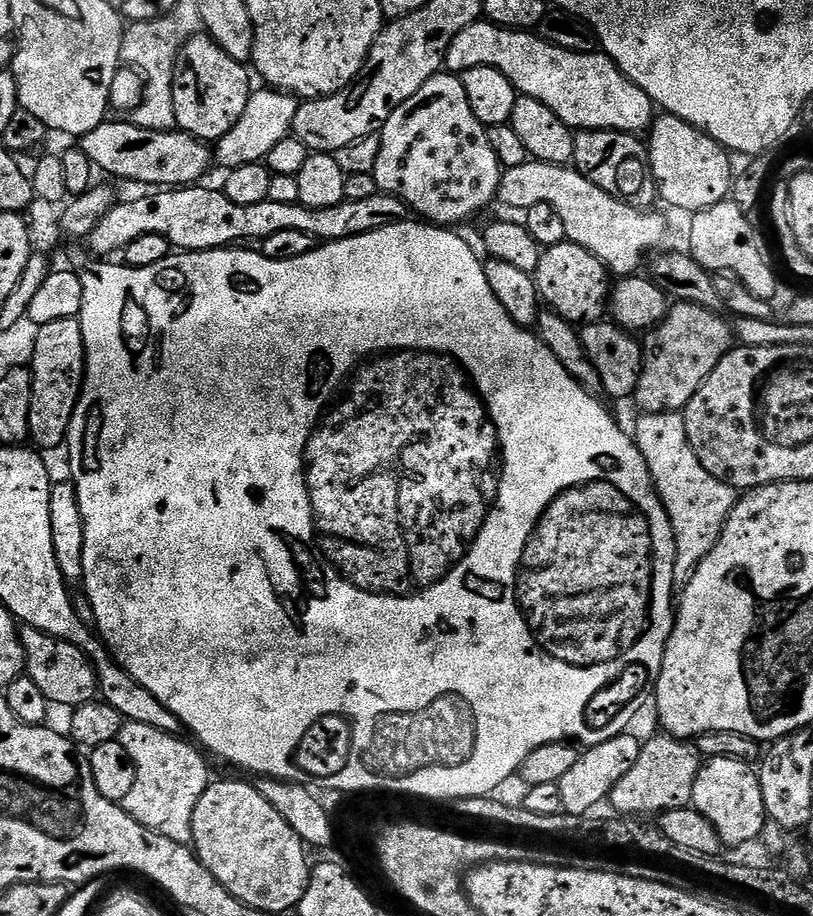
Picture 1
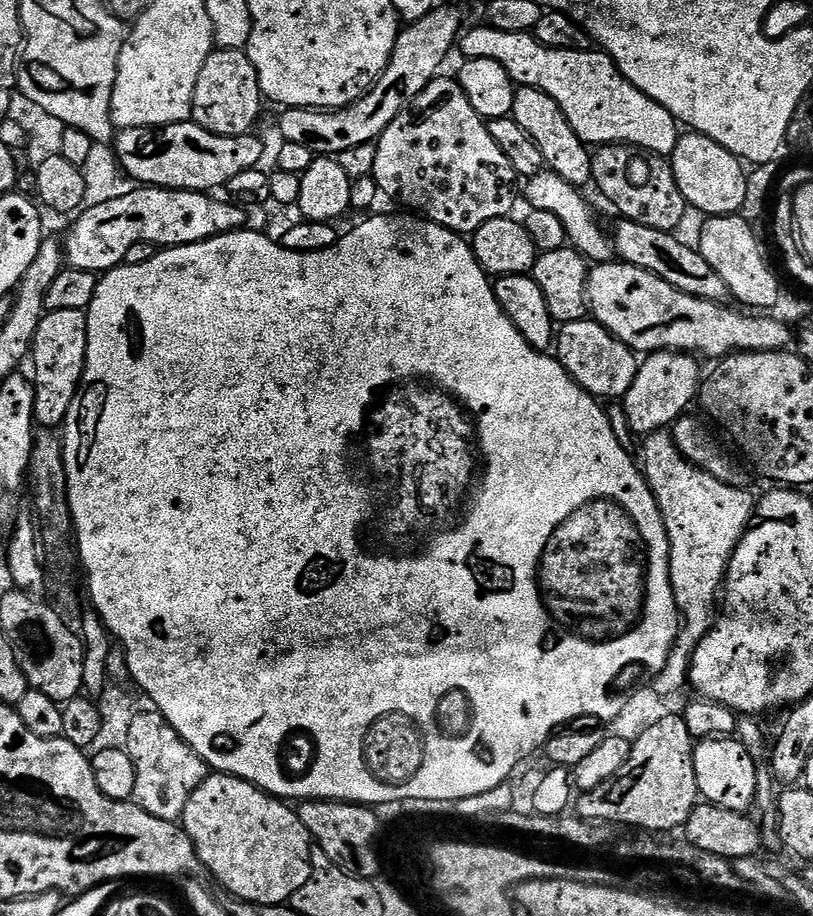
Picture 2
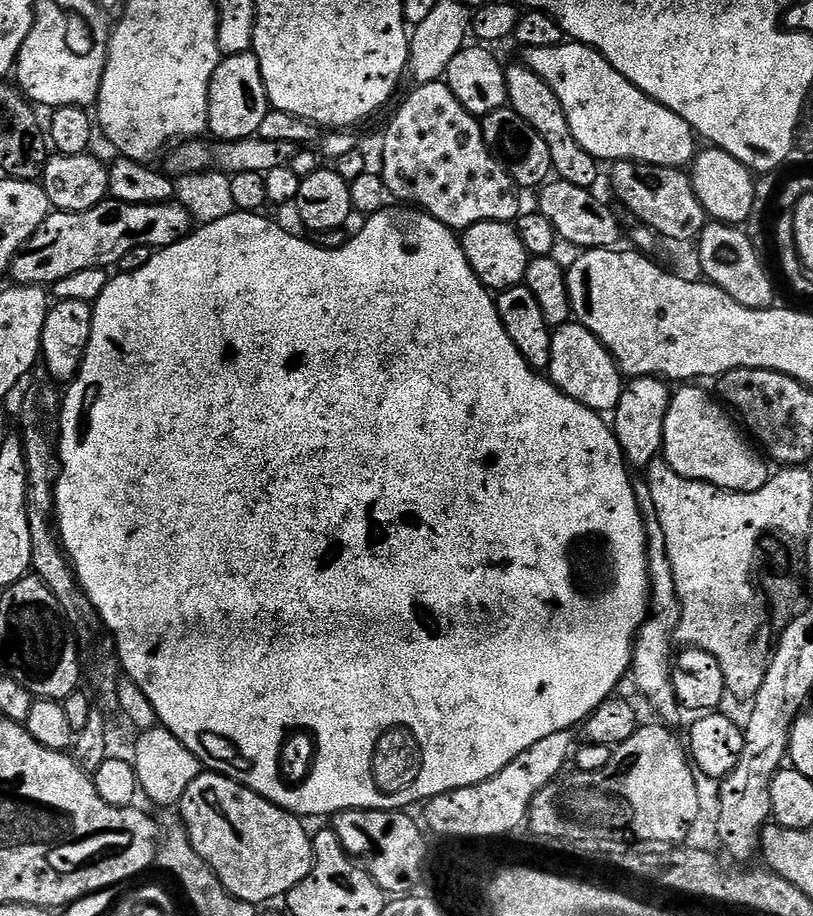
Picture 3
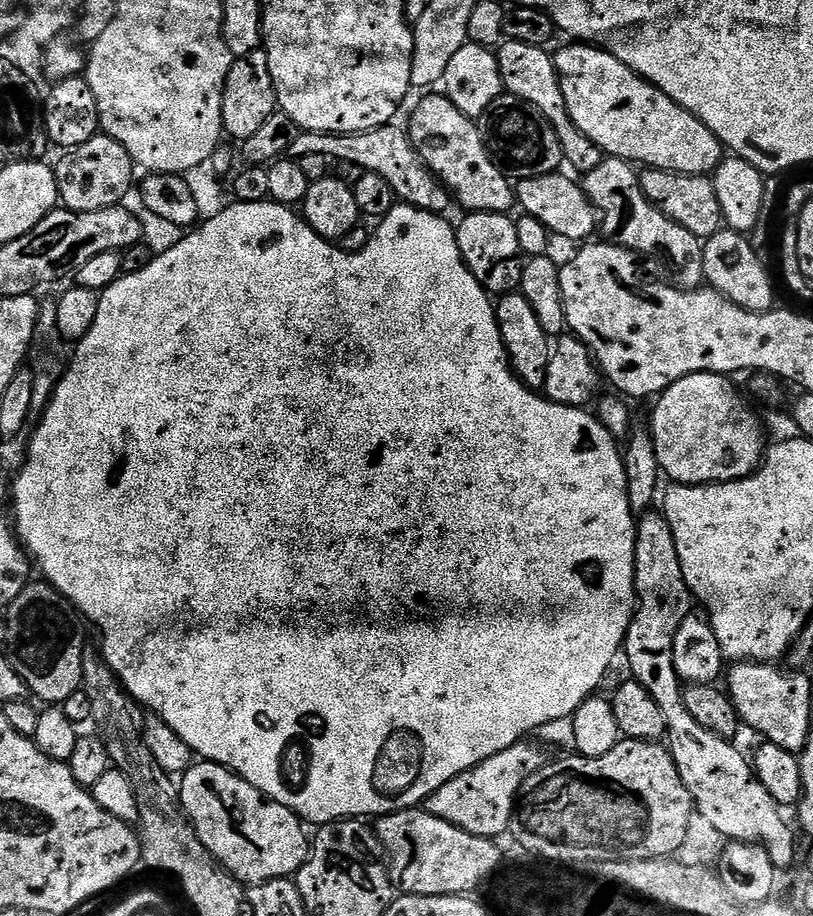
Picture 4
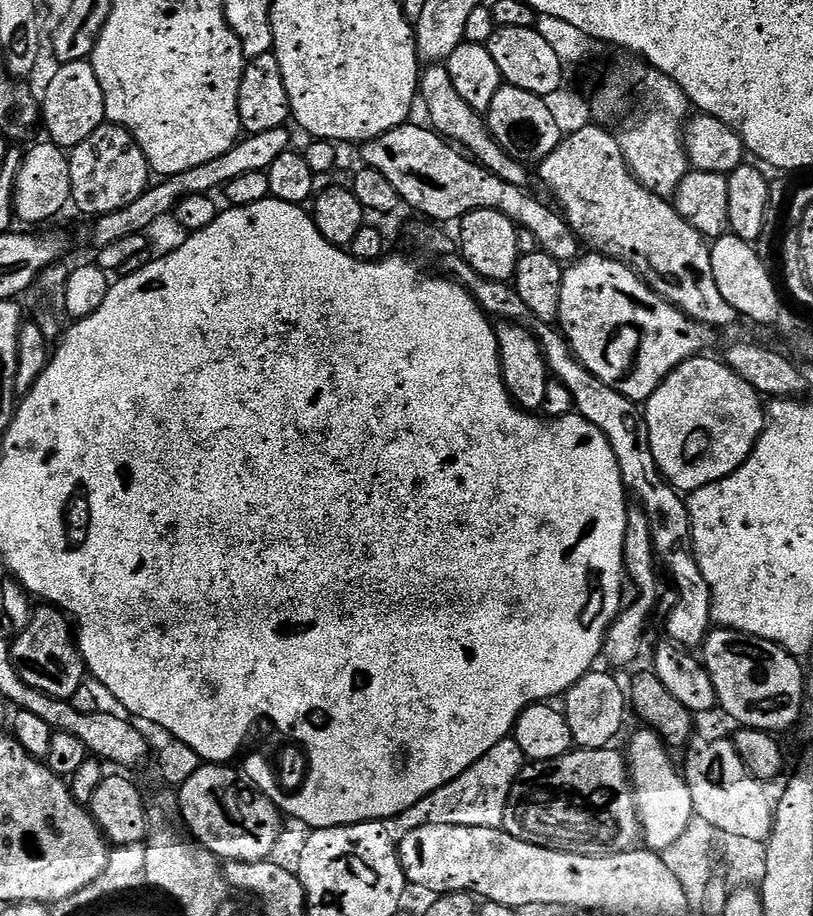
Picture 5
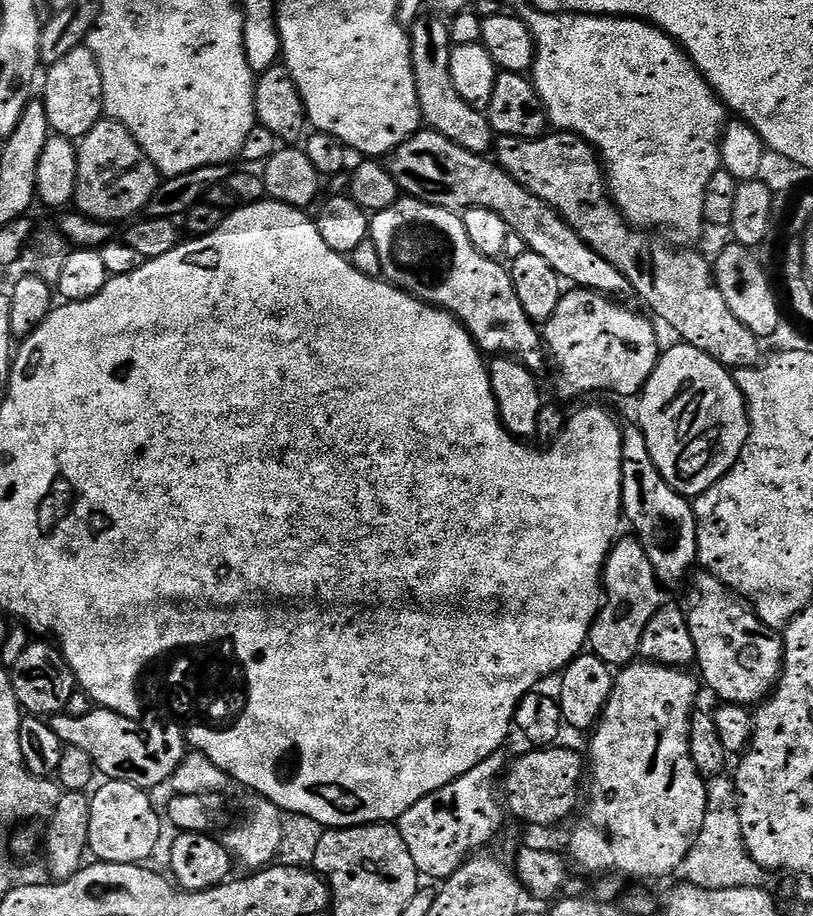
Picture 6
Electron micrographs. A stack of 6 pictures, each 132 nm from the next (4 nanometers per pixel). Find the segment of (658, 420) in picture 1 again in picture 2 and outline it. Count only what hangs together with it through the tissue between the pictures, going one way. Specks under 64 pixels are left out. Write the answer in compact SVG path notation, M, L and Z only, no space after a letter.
M668 430L651 432L643 437L638 448L638 464L664 519L670 546L670 582L683 621L666 666L650 684L651 689L663 698L671 698L680 687L685 687L692 652L712 628L728 563L754 519L754 496L752 500L748 490L723 484L704 469L690 463L680 453Z

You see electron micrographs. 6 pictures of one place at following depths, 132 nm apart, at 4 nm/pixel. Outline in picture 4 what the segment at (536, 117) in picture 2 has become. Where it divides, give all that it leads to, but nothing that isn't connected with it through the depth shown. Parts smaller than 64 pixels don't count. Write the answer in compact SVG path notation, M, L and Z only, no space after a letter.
M505 39L495 49L498 70L502 74L504 92L510 96L517 96L530 106L534 106L554 126L554 134L558 134L558 142L562 142L564 159L567 167L577 168L580 174L587 174L590 170L597 168L606 159L605 152L600 149L570 118L570 110L566 106L566 98L562 94L560 75L556 69L553 53L547 47L531 45L528 42L520 42Z

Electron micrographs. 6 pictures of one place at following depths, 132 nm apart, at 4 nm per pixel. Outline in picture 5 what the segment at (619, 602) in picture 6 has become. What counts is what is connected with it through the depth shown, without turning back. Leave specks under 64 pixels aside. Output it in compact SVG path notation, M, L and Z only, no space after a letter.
M639 506L629 507L626 518L626 542L624 543L624 571L627 579L636 587L636 601L621 608L620 615L608 627L608 633L604 635L603 659L613 664L611 667L624 668L632 664L640 656L644 648L644 631L648 628L648 615L656 604L656 572L658 573L658 561L654 542L650 534L650 522L646 514Z

